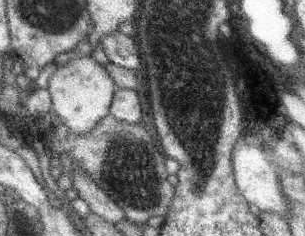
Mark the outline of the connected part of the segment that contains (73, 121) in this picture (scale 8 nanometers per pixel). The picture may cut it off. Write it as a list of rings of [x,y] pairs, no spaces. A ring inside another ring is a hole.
[[[90,57],[75,58],[56,70],[49,80],[48,91],[53,111],[78,135],[90,133],[109,114],[114,92],[118,89],[105,67]]]

